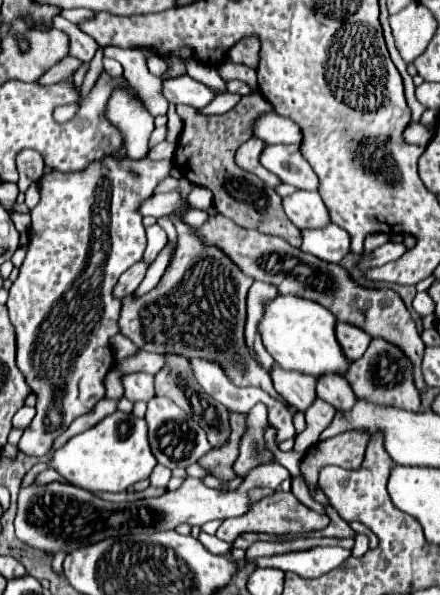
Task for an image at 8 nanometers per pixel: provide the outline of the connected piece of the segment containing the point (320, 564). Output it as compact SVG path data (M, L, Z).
M315 547L309 551L285 553L285 555L273 555L273 557L255 557L255 559L245 557L245 559L247 563L253 563L255 567L285 569L301 577L313 579L313 577L321 577L333 571L349 557L351 557L351 551L341 549L341 547Z

